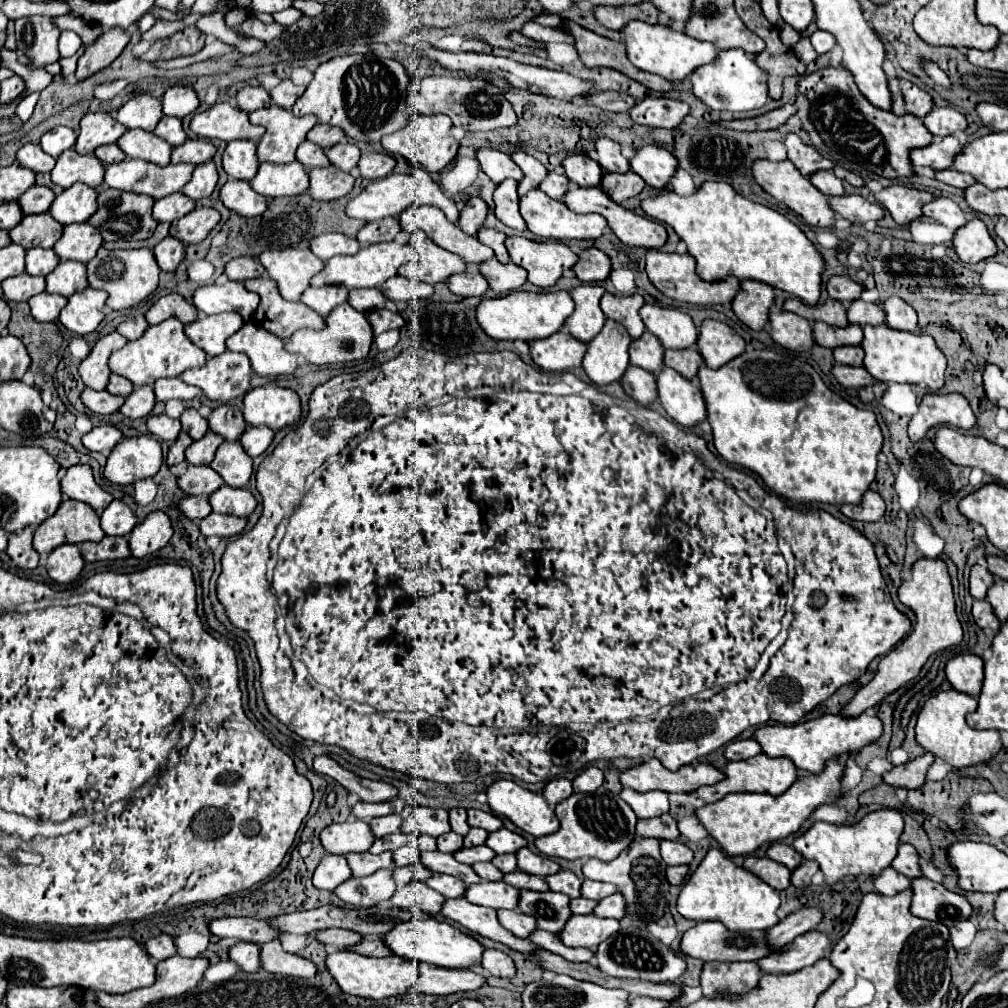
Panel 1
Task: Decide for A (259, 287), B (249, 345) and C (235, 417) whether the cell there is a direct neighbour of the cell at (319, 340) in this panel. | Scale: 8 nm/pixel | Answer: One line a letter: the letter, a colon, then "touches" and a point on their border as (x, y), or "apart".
A: touches (307, 327)
B: touches (289, 351)
C: apart

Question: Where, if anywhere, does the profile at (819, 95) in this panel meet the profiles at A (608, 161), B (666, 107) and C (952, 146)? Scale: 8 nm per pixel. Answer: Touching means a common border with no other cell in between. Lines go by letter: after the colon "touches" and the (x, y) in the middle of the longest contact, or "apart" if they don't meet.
A: apart
B: apart
C: touches (914, 150)

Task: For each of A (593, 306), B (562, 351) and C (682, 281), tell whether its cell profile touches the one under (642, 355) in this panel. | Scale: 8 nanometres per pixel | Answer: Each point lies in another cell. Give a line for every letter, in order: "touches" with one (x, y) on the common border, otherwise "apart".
A: apart
B: apart
C: apart

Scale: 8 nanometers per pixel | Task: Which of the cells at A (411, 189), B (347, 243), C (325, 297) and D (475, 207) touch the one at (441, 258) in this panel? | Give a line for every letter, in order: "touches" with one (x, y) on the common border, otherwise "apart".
A: apart
B: apart
C: apart
D: apart

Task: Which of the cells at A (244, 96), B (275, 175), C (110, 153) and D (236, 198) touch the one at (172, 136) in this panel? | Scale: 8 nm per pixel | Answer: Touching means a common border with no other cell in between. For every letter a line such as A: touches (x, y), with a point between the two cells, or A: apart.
A: apart
B: apart
C: apart
D: apart

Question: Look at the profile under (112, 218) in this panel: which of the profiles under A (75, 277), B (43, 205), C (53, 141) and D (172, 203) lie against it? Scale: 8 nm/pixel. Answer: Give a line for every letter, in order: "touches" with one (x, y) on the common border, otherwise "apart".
A: apart
B: apart
C: apart
D: touches (152, 212)

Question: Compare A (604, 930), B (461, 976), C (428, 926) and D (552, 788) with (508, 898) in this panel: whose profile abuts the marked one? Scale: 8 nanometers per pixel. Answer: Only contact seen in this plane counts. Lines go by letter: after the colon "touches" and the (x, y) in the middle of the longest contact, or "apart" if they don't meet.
A: apart
B: apart
C: apart
D: apart

